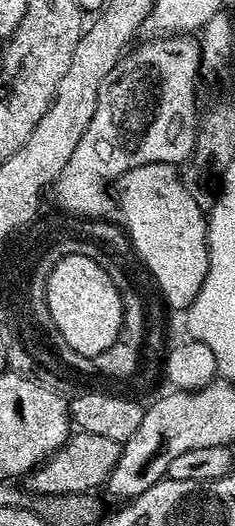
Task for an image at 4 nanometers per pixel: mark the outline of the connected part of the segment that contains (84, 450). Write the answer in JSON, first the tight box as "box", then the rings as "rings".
{"box":[25,430,122,495],"rings":[[[78,430],[71,433],[66,443],[50,455],[46,461],[31,471],[25,481],[25,489],[31,493],[44,495],[60,494],[88,494],[98,489],[105,483],[107,476],[120,460],[122,443],[108,440],[104,436],[96,436],[93,432]]]}

